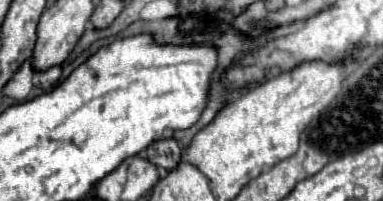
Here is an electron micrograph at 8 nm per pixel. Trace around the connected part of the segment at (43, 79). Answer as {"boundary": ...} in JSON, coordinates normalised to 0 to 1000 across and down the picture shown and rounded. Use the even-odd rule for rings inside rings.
{"boundary":[[[141,323],[141,333],[120,343],[120,353],[89,353],[89,423],[94,433],[110,433],[115,453],[125,453],[125,443],[136,443],[151,413],[157,363],[162,353],[157,353],[151,323]]]}

